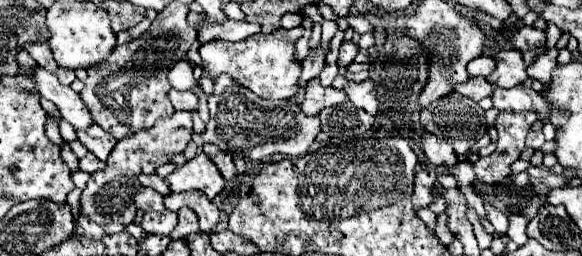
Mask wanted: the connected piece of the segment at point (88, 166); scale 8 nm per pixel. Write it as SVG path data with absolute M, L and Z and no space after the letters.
M91 152L85 156L85 158L81 158L79 160L79 168L83 170L83 172L95 172L95 170L103 170L105 168L105 162L101 162L99 158L95 158Z

